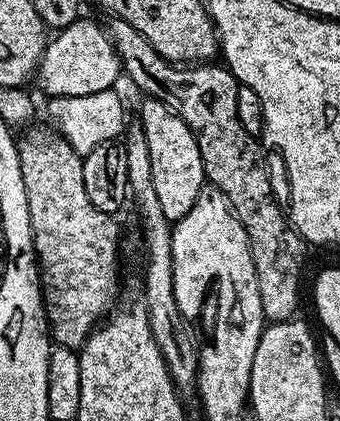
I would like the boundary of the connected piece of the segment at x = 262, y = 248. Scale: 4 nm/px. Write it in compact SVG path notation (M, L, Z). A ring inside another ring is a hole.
M114 16L112 20L108 22L107 32L121 57L124 76L129 76L142 89L145 97L162 101L191 127L205 164L206 182L219 187L219 191L227 195L239 223L243 223L266 318L270 322L290 320L301 301L301 268L305 265L307 242L291 227L286 210L282 206L280 209L273 198L273 181L261 154L262 142L247 135L243 123L239 123L237 78L221 63L197 63L186 67L163 59L163 55L159 55L159 51L155 51L155 47L151 47L151 43L147 43L147 39L131 27L131 23L119 16Z

